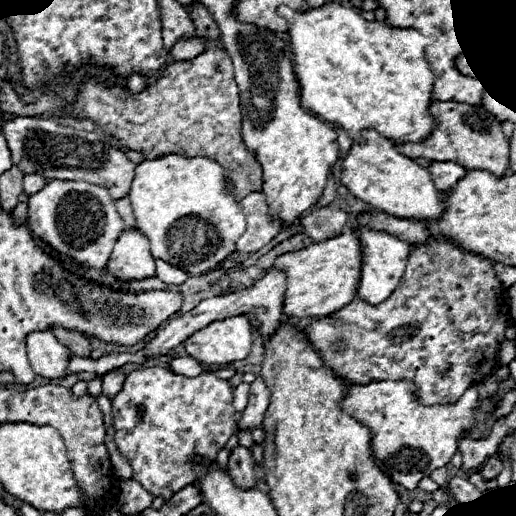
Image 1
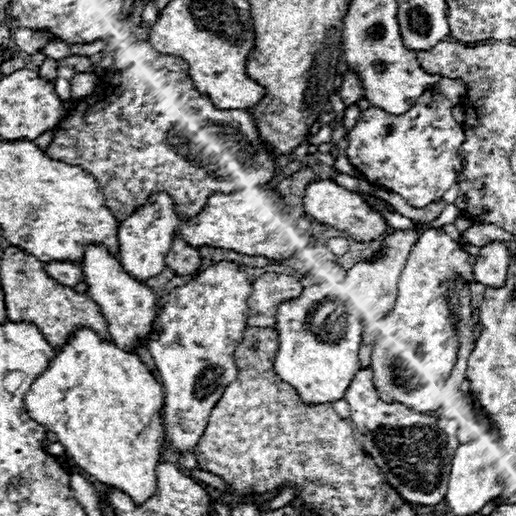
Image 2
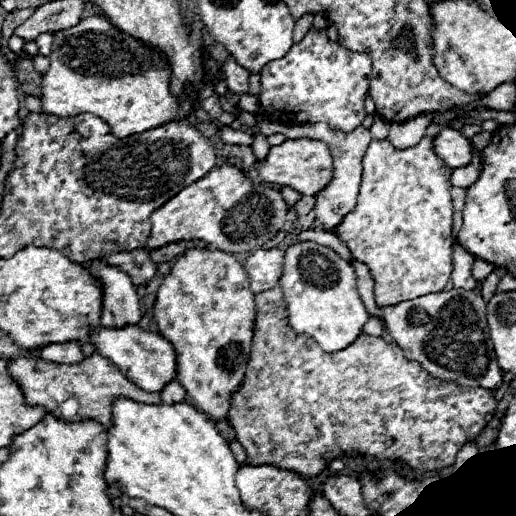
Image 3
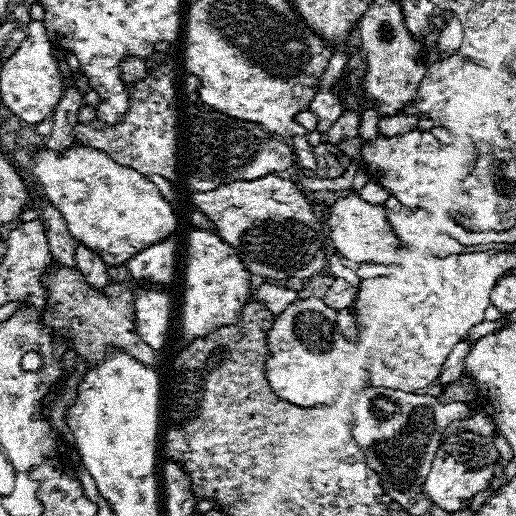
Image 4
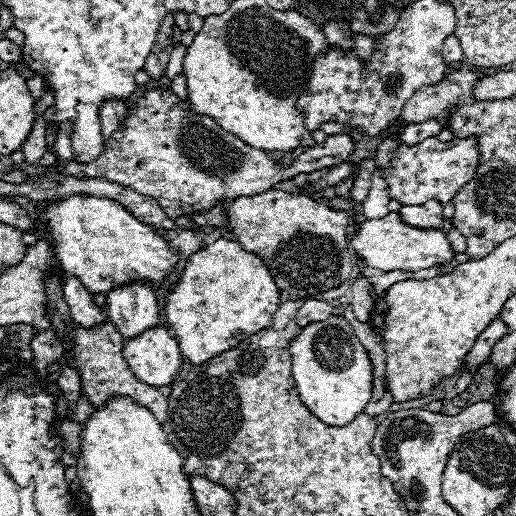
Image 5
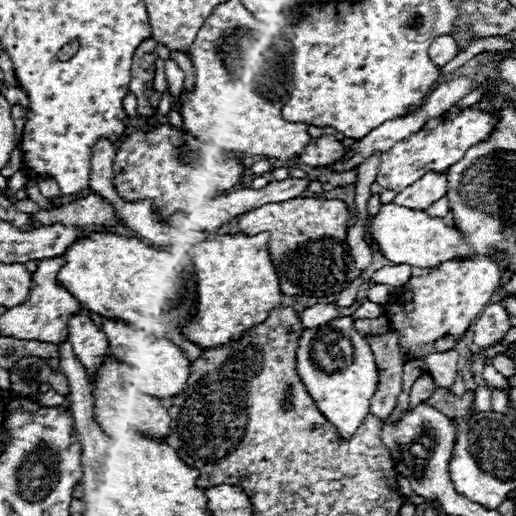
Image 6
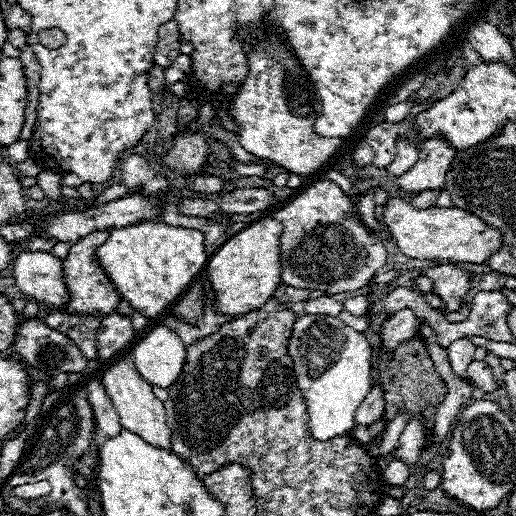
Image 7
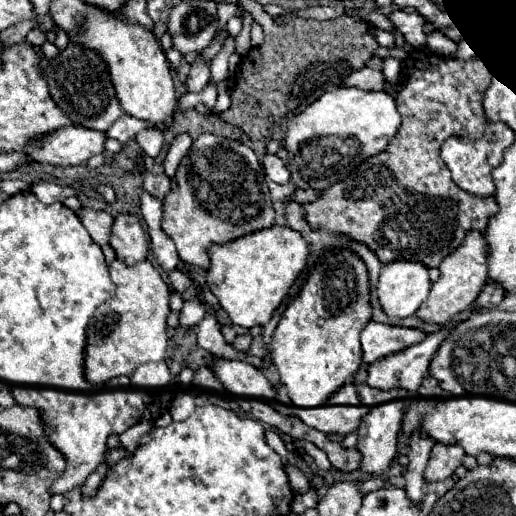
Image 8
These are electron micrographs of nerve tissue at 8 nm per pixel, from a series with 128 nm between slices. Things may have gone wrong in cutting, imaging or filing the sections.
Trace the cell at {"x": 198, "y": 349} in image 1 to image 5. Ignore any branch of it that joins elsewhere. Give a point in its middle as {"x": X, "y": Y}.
{"x": 390, "y": 244}

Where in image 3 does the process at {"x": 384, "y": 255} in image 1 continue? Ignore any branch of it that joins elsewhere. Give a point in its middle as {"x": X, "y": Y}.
{"x": 122, "y": 308}

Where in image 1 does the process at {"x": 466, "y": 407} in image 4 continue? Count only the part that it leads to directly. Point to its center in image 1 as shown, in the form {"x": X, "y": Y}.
{"x": 39, "y": 144}

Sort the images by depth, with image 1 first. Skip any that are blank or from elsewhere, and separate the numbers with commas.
1, 2, 3, 4, 5, 6, 7, 8

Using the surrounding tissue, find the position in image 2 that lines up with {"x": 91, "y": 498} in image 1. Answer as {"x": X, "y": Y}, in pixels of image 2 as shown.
{"x": 504, "y": 104}

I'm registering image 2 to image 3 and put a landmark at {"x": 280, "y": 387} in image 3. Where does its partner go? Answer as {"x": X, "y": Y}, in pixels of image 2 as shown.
{"x": 245, "y": 417}

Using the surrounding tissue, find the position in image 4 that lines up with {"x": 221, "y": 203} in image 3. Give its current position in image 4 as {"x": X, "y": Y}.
{"x": 261, "y": 211}

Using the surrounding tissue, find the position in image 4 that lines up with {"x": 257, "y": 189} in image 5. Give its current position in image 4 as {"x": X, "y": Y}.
{"x": 244, "y": 177}

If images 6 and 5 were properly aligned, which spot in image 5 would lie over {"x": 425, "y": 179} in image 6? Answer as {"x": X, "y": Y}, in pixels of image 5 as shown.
{"x": 433, "y": 191}

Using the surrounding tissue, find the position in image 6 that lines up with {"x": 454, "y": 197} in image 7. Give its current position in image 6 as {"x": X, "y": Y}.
{"x": 456, "y": 208}

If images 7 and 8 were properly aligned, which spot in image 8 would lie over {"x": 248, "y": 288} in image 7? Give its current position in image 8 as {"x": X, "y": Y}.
{"x": 292, "y": 254}

